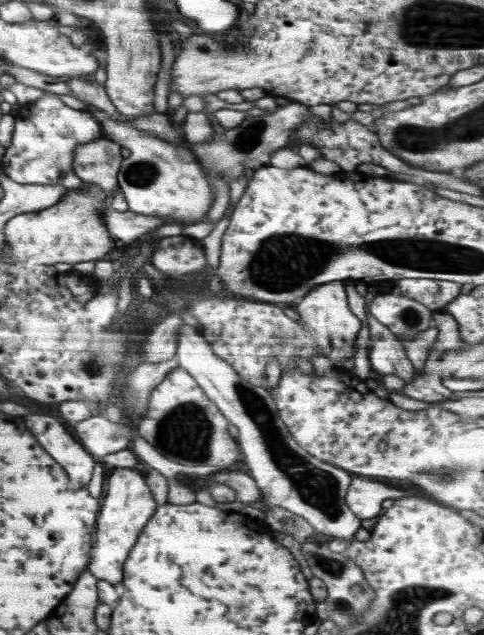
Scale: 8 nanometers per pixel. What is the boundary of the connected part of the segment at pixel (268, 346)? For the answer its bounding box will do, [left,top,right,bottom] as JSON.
[187,282,362,386]

